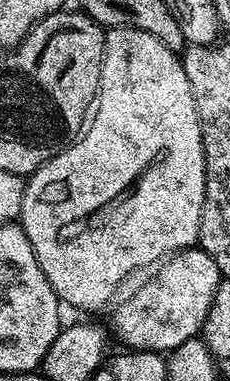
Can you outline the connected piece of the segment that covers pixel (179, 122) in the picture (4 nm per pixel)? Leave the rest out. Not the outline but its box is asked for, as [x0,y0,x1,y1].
[18,28,206,310]

